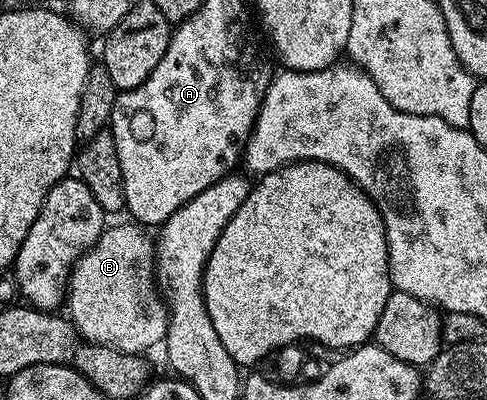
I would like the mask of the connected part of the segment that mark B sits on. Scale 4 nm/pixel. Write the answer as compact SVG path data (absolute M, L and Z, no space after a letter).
M126 222L127 224L115 224L108 227L99 235L99 240L90 250L83 253L71 270L71 278L67 282L67 295L65 297L65 312L75 331L79 333L82 339L92 344L103 344L107 348L115 348L118 352L130 352L132 354L147 354L154 344L162 345L167 338L167 302L159 291L159 285L155 279L155 240L147 237L142 227L134 222Z

